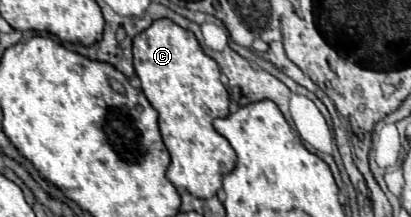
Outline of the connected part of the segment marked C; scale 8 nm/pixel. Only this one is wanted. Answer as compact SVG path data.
M158 19L146 31L138 33L132 41L132 51L134 51L134 69L138 71L138 77L142 81L142 91L150 101L150 105L158 111L160 133L172 157L166 177L176 187L182 187L196 197L206 199L216 195L216 191L222 187L222 175L232 171L232 167L236 165L234 149L230 149L230 143L212 125L216 117L228 115L228 105L230 105L228 91L220 81L218 63L202 51L194 33L190 33L188 29L182 29L170 19Z

